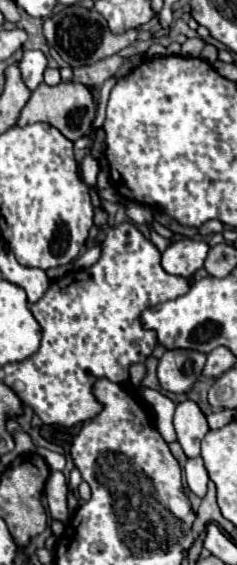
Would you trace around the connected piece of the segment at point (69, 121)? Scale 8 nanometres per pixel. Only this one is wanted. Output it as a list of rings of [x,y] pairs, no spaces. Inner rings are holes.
[[[42,82],[32,92],[28,104],[24,106],[18,126],[26,126],[30,122],[48,122],[50,126],[60,130],[62,136],[76,142],[76,138],[80,138],[92,126],[92,122],[96,118],[96,110],[98,110],[98,102],[96,102],[90,86],[86,86],[82,82],[60,82],[56,86],[48,86]]]

